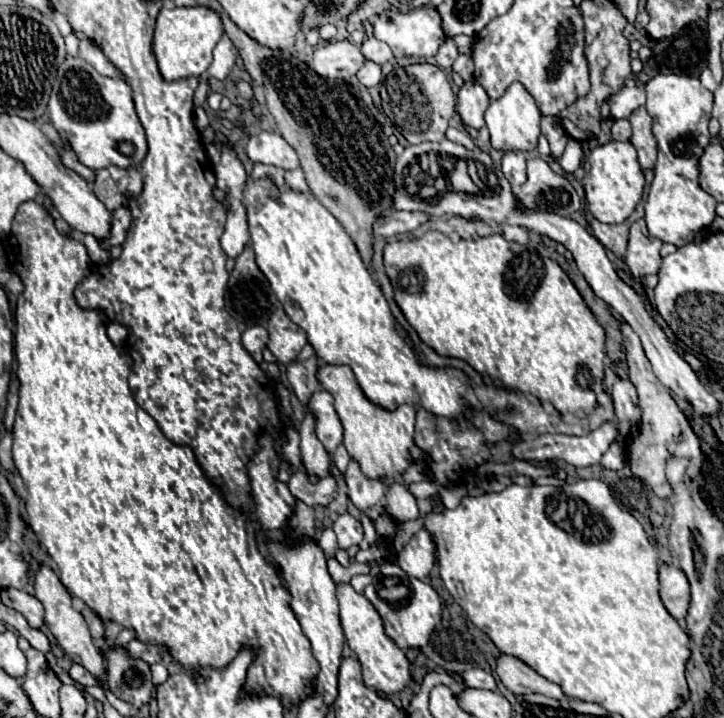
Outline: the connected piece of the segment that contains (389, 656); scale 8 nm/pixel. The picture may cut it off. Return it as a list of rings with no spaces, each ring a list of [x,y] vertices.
[[[338,584],[336,598],[340,604],[340,620],[342,620],[344,636],[348,640],[348,646],[354,650],[354,654],[362,664],[364,684],[386,696],[402,692],[410,684],[410,664],[404,656],[404,650],[396,648],[396,644],[388,640],[380,614],[374,610],[368,598],[364,594],[358,594],[350,584]]]

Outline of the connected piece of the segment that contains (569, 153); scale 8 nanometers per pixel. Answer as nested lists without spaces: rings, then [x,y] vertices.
[[[568,140],[566,144],[566,150],[564,150],[564,156],[560,160],[560,166],[566,174],[572,174],[578,166],[580,166],[580,158],[582,158],[582,148],[580,148],[580,142],[576,140]]]

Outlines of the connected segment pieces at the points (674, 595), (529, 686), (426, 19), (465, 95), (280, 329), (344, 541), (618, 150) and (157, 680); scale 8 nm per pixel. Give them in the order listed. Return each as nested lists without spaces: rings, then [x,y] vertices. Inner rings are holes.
[[[660,566],[660,598],[674,620],[682,620],[688,614],[690,585],[680,568]]]
[[[500,654],[500,658],[498,658],[498,676],[500,676],[502,684],[514,696],[536,692],[536,694],[544,694],[544,696],[556,698],[556,700],[564,698],[564,692],[558,684],[542,678],[540,674],[536,674],[532,668],[528,668],[522,660],[518,660],[514,656]]]
[[[426,6],[418,10],[410,10],[406,14],[396,12],[396,10],[386,10],[382,12],[376,22],[374,22],[374,36],[382,42],[386,42],[396,58],[404,56],[434,56],[438,46],[444,42],[444,32],[440,26],[440,16],[436,8]]]
[[[466,82],[458,92],[458,104],[456,110],[462,116],[464,124],[476,130],[482,130],[484,124],[484,112],[490,104],[490,98],[486,90],[478,82]]]
[[[278,308],[266,326],[268,334],[270,334],[270,342],[268,342],[268,350],[276,356],[276,360],[280,364],[288,364],[292,360],[296,360],[298,352],[306,346],[306,332],[296,326],[282,308]]]
[[[348,512],[338,516],[338,520],[334,522],[334,532],[338,536],[338,546],[344,550],[348,550],[350,546],[358,546],[364,536],[362,524],[354,516],[350,516]]]
[[[610,142],[606,146],[598,146],[584,156],[584,190],[588,200],[588,210],[592,216],[604,224],[622,224],[636,208],[644,192],[644,174],[638,164],[636,150],[630,142]]]
[[[161,662],[151,665],[150,670],[152,674],[152,681],[155,686],[161,685],[169,677],[167,668]]]

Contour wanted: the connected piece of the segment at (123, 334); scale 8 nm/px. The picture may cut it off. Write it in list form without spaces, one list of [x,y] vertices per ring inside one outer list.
[[[110,322],[110,326],[108,326],[108,336],[110,336],[110,340],[112,340],[114,344],[124,342],[124,340],[128,338],[128,328],[124,328],[124,324],[112,324],[112,322]]]

